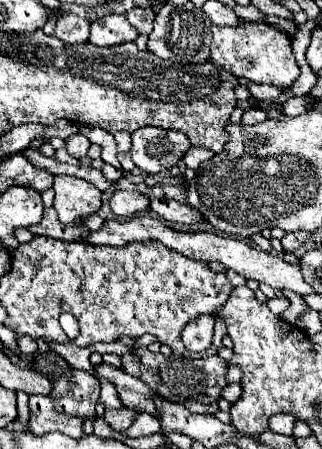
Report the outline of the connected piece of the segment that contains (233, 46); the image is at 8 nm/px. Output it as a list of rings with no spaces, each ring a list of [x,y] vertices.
[[[239,22],[235,28],[213,26],[211,62],[221,70],[227,70],[239,78],[247,78],[257,84],[271,84],[277,88],[291,88],[299,78],[299,68],[291,50],[291,36],[273,28],[267,22]]]

